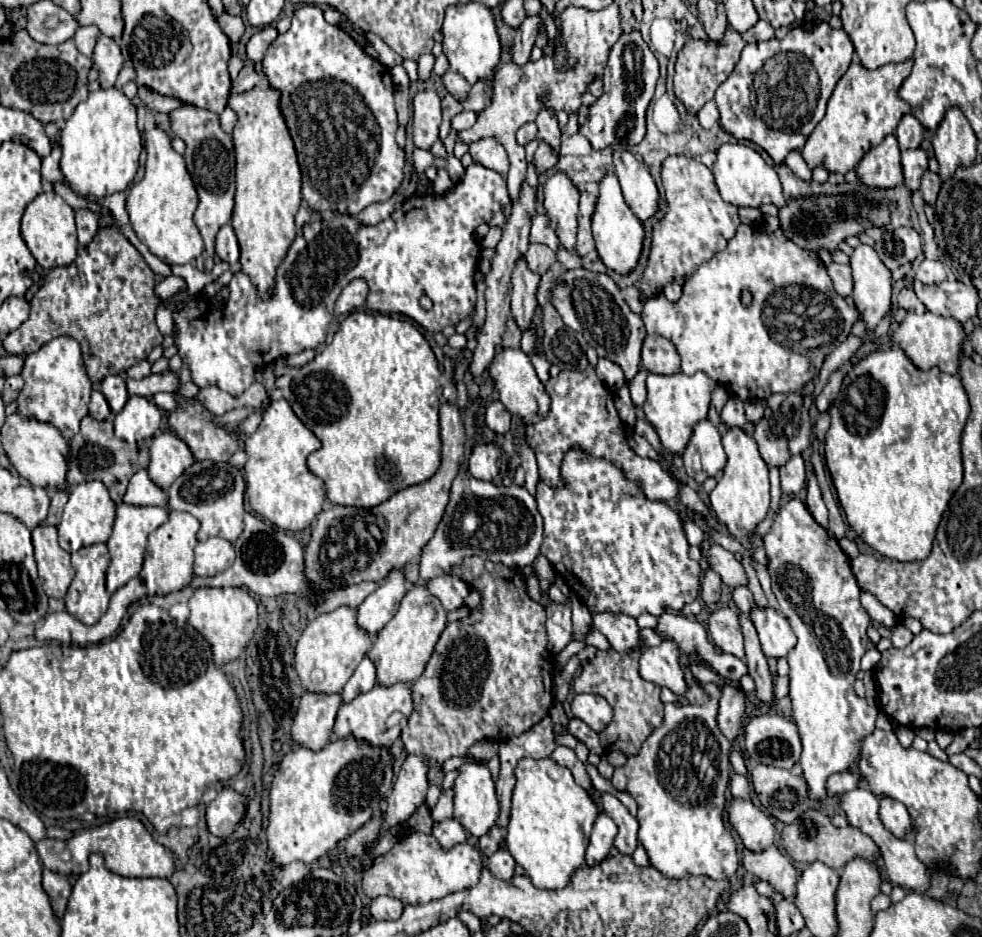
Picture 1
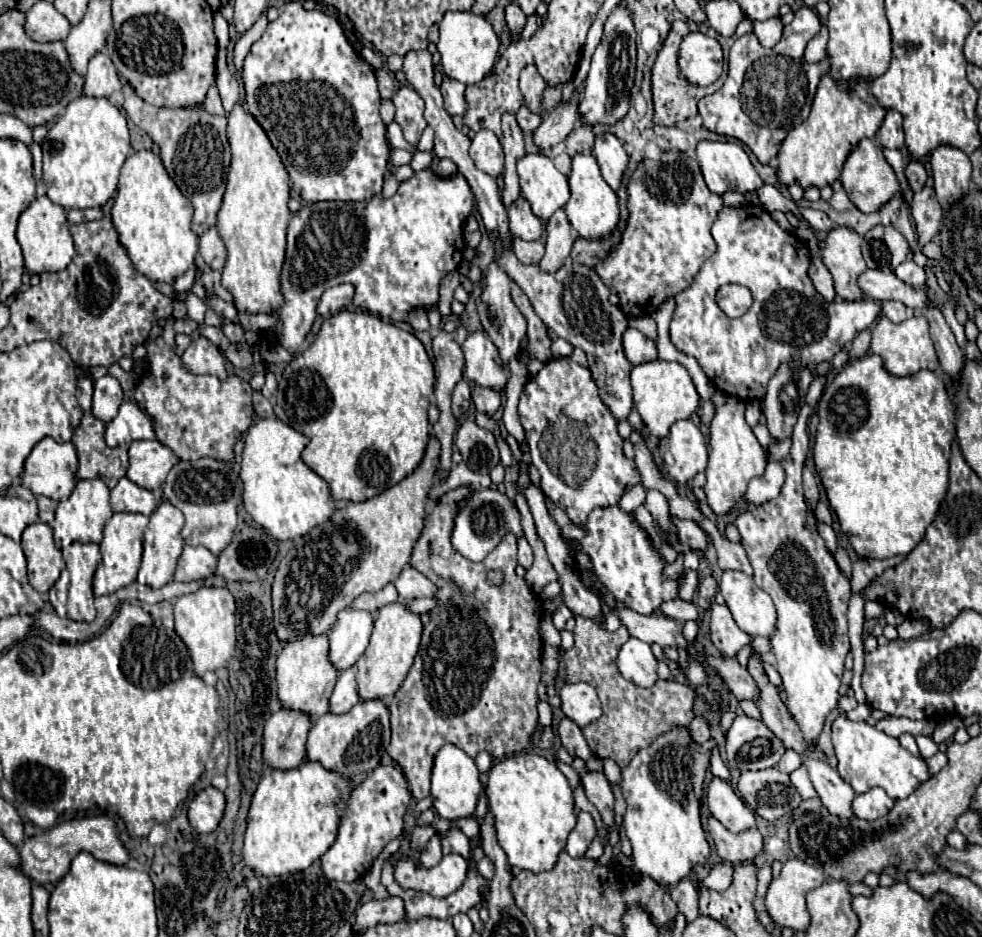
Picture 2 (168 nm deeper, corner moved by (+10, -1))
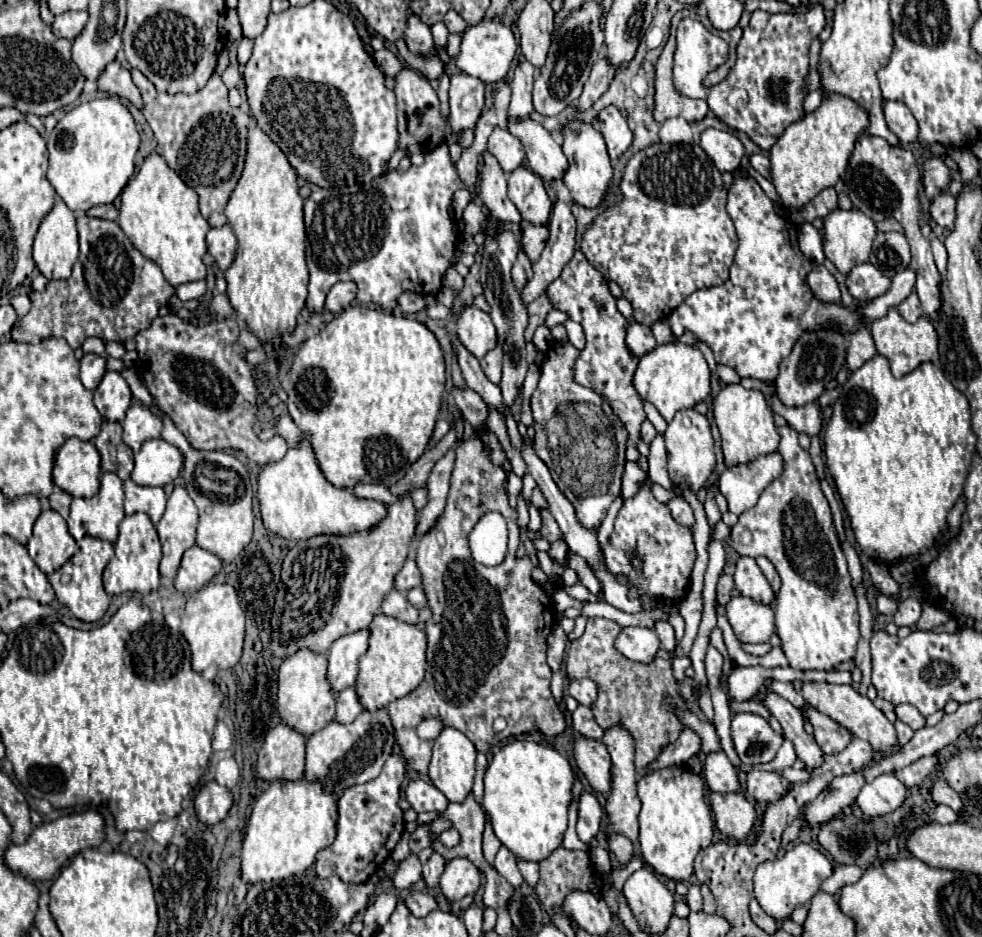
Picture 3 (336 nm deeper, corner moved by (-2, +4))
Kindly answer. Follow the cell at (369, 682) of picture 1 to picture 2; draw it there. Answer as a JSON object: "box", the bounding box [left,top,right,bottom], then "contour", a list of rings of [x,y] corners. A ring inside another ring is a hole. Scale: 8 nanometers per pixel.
{"box":[330,667,360,715],"contour":[[[350,667],[342,671],[338,677],[338,683],[330,697],[330,711],[336,715],[346,713],[348,709],[352,709],[352,705],[356,705],[356,701],[360,701],[358,685],[356,685],[356,669]]]}

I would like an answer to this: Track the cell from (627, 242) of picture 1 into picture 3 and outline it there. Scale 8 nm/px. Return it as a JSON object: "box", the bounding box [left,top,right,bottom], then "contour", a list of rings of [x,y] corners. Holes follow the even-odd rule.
{"box":[562,120,612,208],"contour":[[[568,120],[562,128],[562,136],[564,136],[562,150],[568,158],[568,168],[562,180],[576,204],[582,204],[586,208],[596,208],[602,202],[602,196],[608,192],[612,182],[612,164],[606,152],[604,138],[592,124],[586,124],[580,120]]]}

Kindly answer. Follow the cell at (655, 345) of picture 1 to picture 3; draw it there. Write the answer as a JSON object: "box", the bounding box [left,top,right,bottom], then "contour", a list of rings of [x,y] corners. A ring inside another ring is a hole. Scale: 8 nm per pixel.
{"box":[626,322,656,356],"contour":[[[632,322],[628,326],[628,334],[626,334],[626,346],[634,356],[644,356],[646,352],[650,352],[652,348],[656,348],[656,340],[652,336],[650,328],[644,328],[644,324]]]}

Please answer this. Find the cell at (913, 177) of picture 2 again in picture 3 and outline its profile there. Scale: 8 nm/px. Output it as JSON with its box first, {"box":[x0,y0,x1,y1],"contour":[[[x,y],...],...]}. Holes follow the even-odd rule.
{"box":[922,156,952,200],"contour":[[[930,156],[924,162],[922,178],[924,178],[924,188],[926,188],[928,200],[934,200],[934,196],[938,196],[940,192],[948,192],[948,186],[950,186],[950,180],[952,180],[952,172],[946,166],[944,158]]]}

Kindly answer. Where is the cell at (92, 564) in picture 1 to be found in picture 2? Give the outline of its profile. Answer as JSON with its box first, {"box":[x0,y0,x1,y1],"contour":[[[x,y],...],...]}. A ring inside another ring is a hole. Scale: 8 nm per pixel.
{"box":[48,543,100,621],"contour":[[[72,543],[70,547],[62,550],[66,560],[66,573],[60,575],[56,585],[50,589],[48,599],[54,607],[54,611],[60,617],[68,617],[72,621],[92,621],[96,617],[94,609],[94,593],[92,593],[92,577],[96,571],[96,565],[100,563],[100,549],[96,543]]]}

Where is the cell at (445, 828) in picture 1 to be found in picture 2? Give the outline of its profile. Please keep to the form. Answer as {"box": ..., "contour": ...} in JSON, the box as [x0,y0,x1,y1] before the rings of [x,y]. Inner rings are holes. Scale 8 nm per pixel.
{"box":[420,835,442,867],"contour":[[[434,835],[432,839],[430,839],[430,843],[420,851],[420,861],[422,861],[422,865],[424,867],[432,867],[432,865],[436,865],[440,859],[442,859],[442,839],[440,839],[440,835]]]}

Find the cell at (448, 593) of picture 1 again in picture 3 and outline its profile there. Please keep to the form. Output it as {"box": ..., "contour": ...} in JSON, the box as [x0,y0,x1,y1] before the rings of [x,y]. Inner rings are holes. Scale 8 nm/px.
{"box":[394,558,420,592],"contour":[[[406,558],[400,572],[394,578],[394,588],[406,592],[408,588],[416,588],[416,586],[420,586],[420,570],[416,568],[414,558]]]}

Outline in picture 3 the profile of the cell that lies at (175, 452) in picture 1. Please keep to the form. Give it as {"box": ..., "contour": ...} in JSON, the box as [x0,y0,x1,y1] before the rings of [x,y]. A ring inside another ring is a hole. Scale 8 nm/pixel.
{"box":[132,438,182,486],"contour":[[[162,438],[148,440],[134,456],[132,482],[140,486],[166,486],[174,482],[182,470],[182,452]]]}

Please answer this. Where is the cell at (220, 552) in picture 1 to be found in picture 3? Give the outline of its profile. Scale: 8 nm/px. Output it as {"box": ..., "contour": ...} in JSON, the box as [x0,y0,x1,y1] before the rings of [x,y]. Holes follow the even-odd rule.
{"box":[174,546,222,596],"contour":[[[192,546],[182,556],[178,576],[174,578],[174,588],[184,596],[194,594],[206,586],[220,572],[220,568],[222,562],[218,556],[202,550],[200,546]]]}

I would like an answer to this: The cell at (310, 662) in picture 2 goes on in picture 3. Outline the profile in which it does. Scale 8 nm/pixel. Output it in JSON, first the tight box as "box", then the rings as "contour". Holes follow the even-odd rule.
{"box":[278,650,336,736],"contour":[[[300,650],[294,656],[286,658],[278,670],[278,714],[280,720],[300,732],[302,736],[312,736],[322,730],[328,722],[334,720],[336,696],[328,688],[326,678],[328,658],[326,654],[314,654],[310,650]]]}

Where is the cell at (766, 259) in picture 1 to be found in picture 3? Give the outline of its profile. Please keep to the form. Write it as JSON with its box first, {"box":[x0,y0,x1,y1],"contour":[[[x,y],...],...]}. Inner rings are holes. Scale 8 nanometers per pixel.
{"box":[668,174,916,382],"contour":[[[734,174],[732,186],[728,188],[728,214],[738,234],[738,250],[730,268],[730,278],[722,286],[698,290],[688,296],[672,316],[668,316],[668,324],[676,338],[686,330],[698,334],[700,340],[712,348],[716,362],[734,368],[742,378],[750,376],[774,382],[780,360],[788,356],[800,332],[824,328],[828,324],[840,324],[844,332],[854,332],[860,326],[860,318],[876,320],[884,316],[890,306],[898,306],[914,288],[916,274],[908,268],[892,278],[886,294],[858,310],[848,310],[842,304],[824,304],[810,294],[804,280],[812,264],[796,244],[796,226],[776,212],[772,200],[754,178]]]}

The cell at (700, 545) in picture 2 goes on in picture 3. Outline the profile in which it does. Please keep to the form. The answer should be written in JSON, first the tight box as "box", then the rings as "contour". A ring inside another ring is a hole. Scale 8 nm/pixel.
{"box":[666,496,694,526],"contour":[[[674,496],[674,498],[670,498],[670,500],[666,502],[666,506],[668,506],[668,510],[670,510],[670,514],[674,516],[676,522],[680,522],[680,524],[684,524],[684,526],[694,526],[692,508],[690,508],[690,504],[688,504],[684,498]]]}

